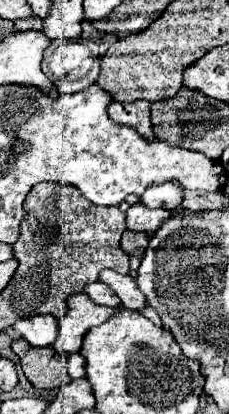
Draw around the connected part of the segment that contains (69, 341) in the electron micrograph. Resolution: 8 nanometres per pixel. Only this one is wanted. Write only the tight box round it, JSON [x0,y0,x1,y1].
[53,294,115,354]

